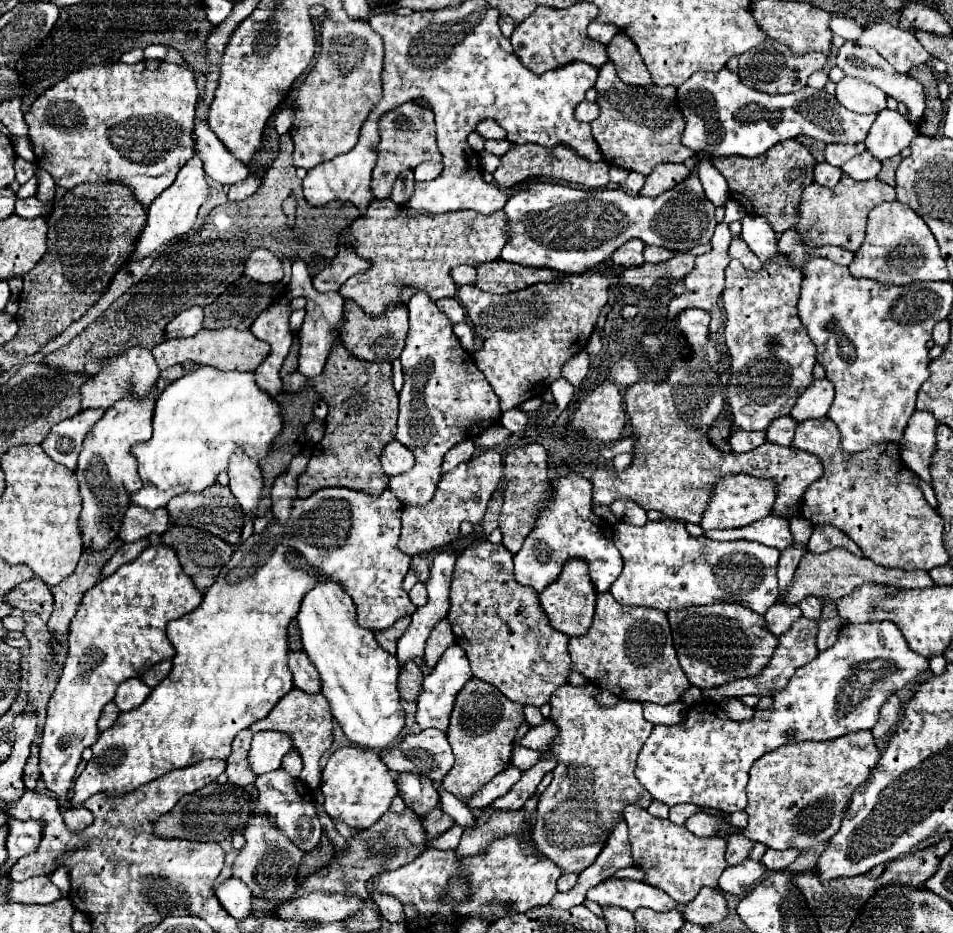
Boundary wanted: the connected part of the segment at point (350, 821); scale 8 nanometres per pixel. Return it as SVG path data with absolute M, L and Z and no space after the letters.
M343 746L329 756L327 766L323 768L321 792L325 796L325 812L331 818L341 820L351 828L369 828L389 810L391 800L397 796L397 784L389 768L373 750Z

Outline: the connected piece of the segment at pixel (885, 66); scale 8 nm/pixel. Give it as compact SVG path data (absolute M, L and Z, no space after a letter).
M847 40L841 48L839 48L839 54L835 58L835 64L847 74L847 76L855 76L855 78L863 78L863 80L869 80L871 84L875 84L877 88L881 88L887 96L893 96L895 100L899 102L905 102L907 106L907 114L909 114L909 120L913 124L919 124L921 116L923 116L923 110L925 110L925 94L923 94L923 88L919 82L915 82L909 74L899 74L891 68L891 64L881 58L873 48L865 48L865 46L857 46L853 44L851 40Z

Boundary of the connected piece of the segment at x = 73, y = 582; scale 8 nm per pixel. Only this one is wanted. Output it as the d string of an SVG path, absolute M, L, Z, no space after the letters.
M115 538L113 544L109 544L103 552L83 552L75 572L51 588L55 596L55 608L47 626L57 640L65 640L63 636L69 632L69 622L75 616L83 594L97 584L101 566L115 554L121 544L123 542Z

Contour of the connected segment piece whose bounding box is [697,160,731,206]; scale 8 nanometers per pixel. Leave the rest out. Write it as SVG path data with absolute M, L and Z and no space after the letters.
M701 160L697 164L697 176L705 188L705 196L715 204L715 206L725 206L729 196L729 188L725 178L717 172L717 168L711 166L709 160Z

